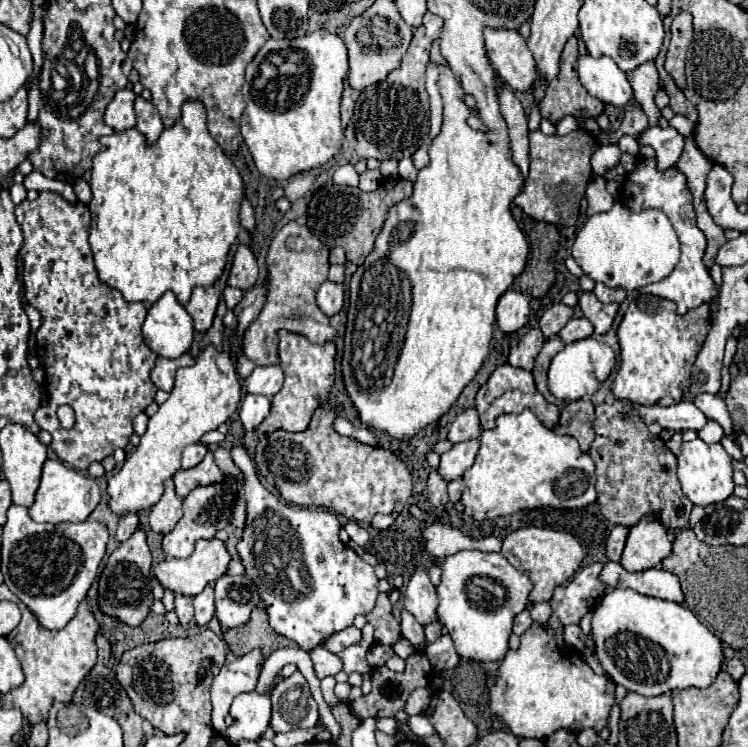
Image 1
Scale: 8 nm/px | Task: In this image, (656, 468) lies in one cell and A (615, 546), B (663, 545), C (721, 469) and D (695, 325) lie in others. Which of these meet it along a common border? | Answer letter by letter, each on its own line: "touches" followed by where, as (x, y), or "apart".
A: touches (623, 525)
B: touches (653, 515)
C: touches (680, 484)
D: touches (626, 400)

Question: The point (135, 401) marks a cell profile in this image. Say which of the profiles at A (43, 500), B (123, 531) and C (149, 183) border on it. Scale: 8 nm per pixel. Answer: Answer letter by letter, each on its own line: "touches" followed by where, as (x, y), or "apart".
A: touches (70, 467)
B: apart
C: touches (96, 269)

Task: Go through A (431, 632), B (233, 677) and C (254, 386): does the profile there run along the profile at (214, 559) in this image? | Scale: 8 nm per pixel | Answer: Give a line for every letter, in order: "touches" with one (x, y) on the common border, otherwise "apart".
A: apart
B: apart
C: apart

